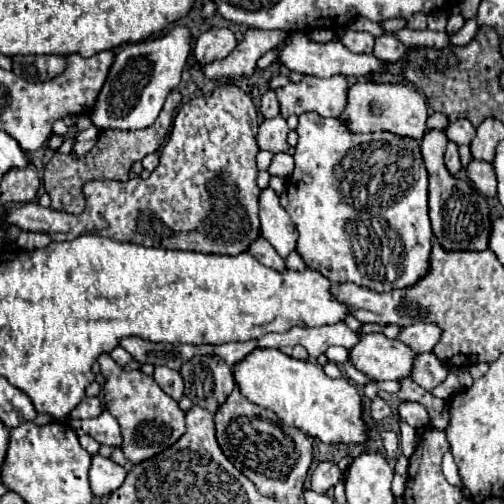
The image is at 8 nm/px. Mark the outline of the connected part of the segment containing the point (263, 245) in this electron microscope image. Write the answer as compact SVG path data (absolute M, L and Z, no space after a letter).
M258 236L256 242L250 244L248 252L250 252L260 264L264 264L264 266L268 266L268 268L274 268L274 270L286 270L284 260L276 254L276 250L268 244L268 240L266 240L264 236Z

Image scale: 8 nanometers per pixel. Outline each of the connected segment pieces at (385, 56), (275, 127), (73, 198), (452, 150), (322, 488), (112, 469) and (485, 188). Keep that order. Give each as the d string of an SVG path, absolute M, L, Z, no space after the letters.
M384 32L382 36L376 38L374 54L384 62L398 62L406 54L406 48L392 32Z
M276 116L270 120L264 120L258 128L256 144L260 150L270 150L270 152L286 152L286 134L288 134L288 124L284 116Z
M172 90L166 98L166 104L158 116L158 120L144 128L144 130L102 130L94 148L84 154L84 156L74 156L74 154L62 154L62 152L54 152L52 160L46 164L44 168L44 188L50 194L50 208L52 210L60 210L60 212L68 212L68 214L82 214L84 210L84 196L82 196L82 184L86 180L120 180L126 182L130 168L134 162L142 160L144 156L158 152L158 148L166 142L168 130L174 122L174 114L180 106L180 94L176 90Z
M448 142L448 148L446 148L446 168L452 176L456 176L458 170L462 168L460 156L458 156L458 146L454 142Z
M320 462L312 474L312 490L318 494L326 494L334 484L340 482L340 470L334 462Z
M100 454L92 456L92 468L90 468L90 488L94 496L108 496L114 490L118 490L124 484L126 468L112 462L110 458L104 458Z
M472 160L468 162L468 166L464 168L468 180L474 182L474 186L488 198L496 196L496 176L494 176L494 168L490 162L480 162L480 160Z

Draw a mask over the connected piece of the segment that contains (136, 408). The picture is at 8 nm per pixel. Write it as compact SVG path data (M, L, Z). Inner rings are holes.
M108 353L100 354L98 362L100 362L100 368L102 368L105 378L104 406L122 426L122 436L124 436L122 452L124 452L126 460L130 460L132 464L144 462L144 460L160 454L162 450L170 448L186 432L184 412L178 408L176 400L172 400L170 396L166 396L162 392L162 388L154 382L152 376L146 376L140 370L132 370L132 372L122 370L108 356Z

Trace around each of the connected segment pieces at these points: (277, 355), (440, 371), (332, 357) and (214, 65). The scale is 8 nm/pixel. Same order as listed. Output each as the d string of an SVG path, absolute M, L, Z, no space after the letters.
M258 348L236 364L234 378L250 402L270 408L284 424L296 426L306 436L318 438L324 444L348 446L368 442L368 426L362 418L362 396L358 388L346 378L328 378L320 364L294 360L280 350Z
M432 352L430 354L418 354L414 358L414 366L410 372L410 378L420 384L424 390L434 390L444 378L448 376L448 366L440 362Z
M330 346L324 354L330 362L336 362L336 364L344 364L348 360L348 350L342 346Z
M248 30L244 40L224 60L210 62L208 66L196 66L206 78L212 80L248 78L256 72L256 62L260 56L272 48L278 48L284 42L284 36L284 30Z

